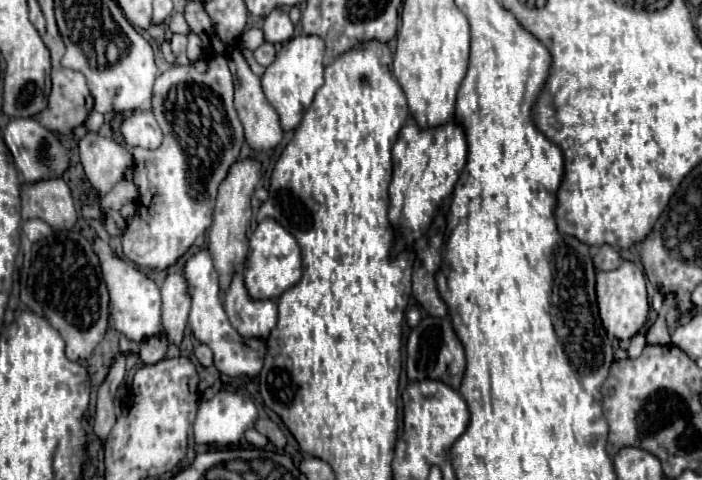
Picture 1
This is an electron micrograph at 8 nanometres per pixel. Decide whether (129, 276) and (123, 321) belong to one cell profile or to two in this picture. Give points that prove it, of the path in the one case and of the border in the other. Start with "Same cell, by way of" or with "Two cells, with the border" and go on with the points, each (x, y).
Same cell, by way of (125, 303)

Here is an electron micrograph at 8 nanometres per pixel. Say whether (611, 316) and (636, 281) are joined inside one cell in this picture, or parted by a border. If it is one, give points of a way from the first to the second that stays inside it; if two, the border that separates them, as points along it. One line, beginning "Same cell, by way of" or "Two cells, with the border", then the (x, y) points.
Same cell, by way of (629, 301)

